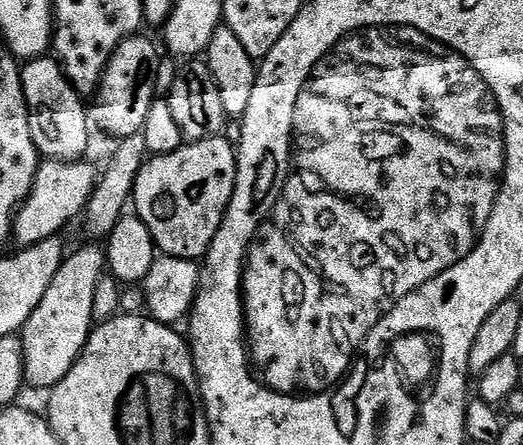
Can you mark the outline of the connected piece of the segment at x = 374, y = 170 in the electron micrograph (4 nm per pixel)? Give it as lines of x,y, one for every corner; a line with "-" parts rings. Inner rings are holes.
384,26
352,34
340,40
317,62
295,107
293,173
288,175
283,193
270,217
259,227
259,233
255,235
243,266
243,311
245,332
249,337
249,360
262,383
287,396
318,394
334,389
351,371
352,363
367,341
368,334
390,312
396,300
405,298
469,255
478,243
479,234
487,226
489,214
495,211
505,155
502,139
495,137
494,140
479,132
497,134
502,129
502,116
495,95
491,93
481,74
471,68
465,57
412,28

